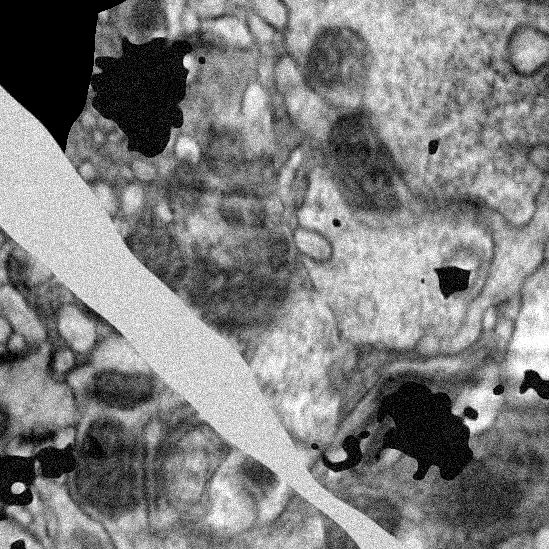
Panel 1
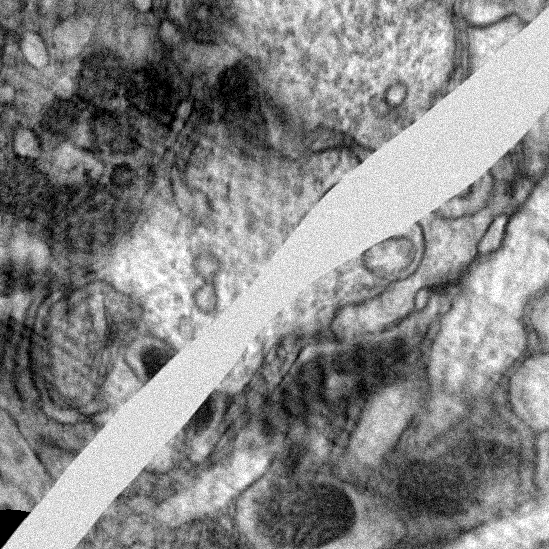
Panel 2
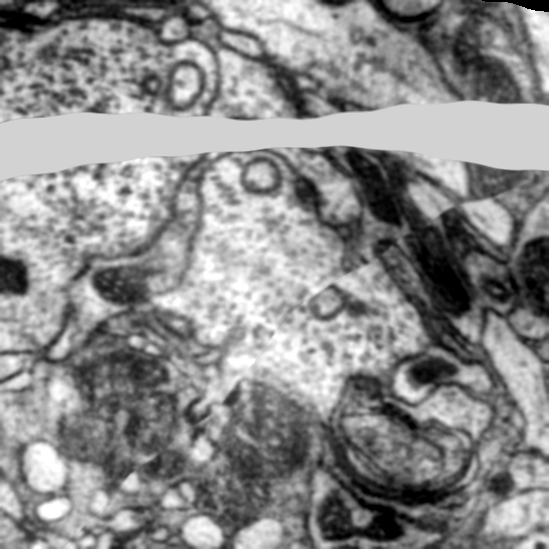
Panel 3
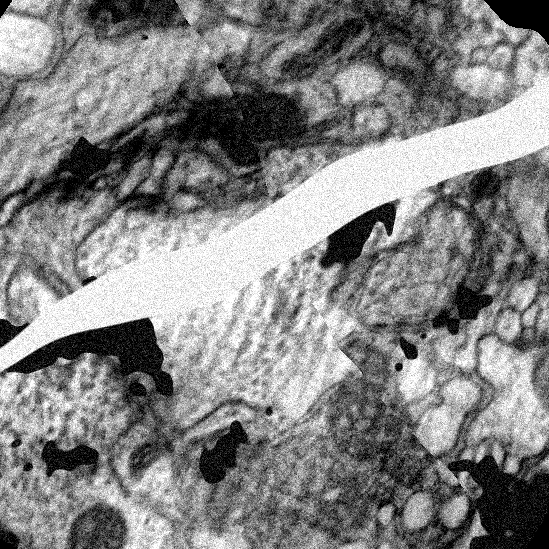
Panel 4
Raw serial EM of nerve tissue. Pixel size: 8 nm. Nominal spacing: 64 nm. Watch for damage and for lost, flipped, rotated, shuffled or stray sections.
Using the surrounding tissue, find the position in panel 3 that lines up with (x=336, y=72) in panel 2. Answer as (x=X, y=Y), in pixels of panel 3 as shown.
(x=116, y=193)

